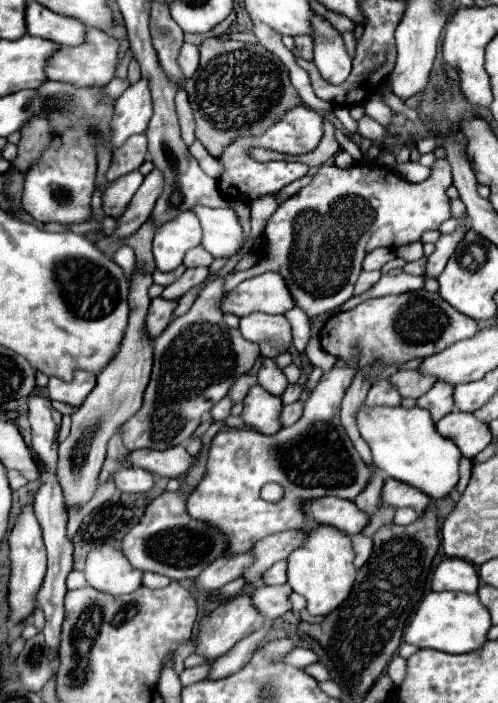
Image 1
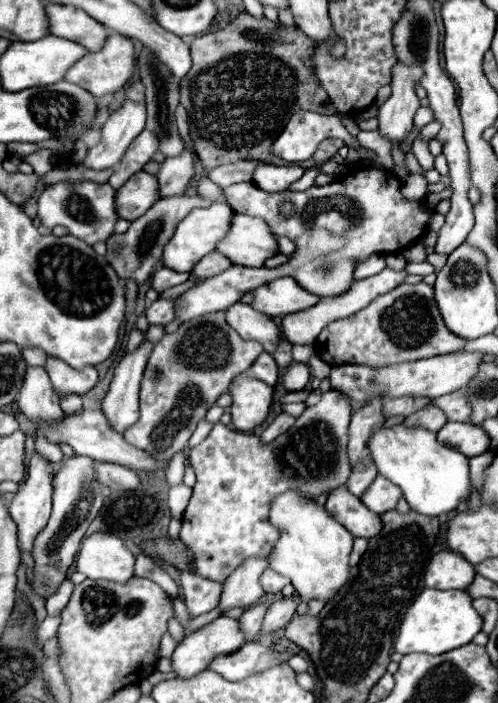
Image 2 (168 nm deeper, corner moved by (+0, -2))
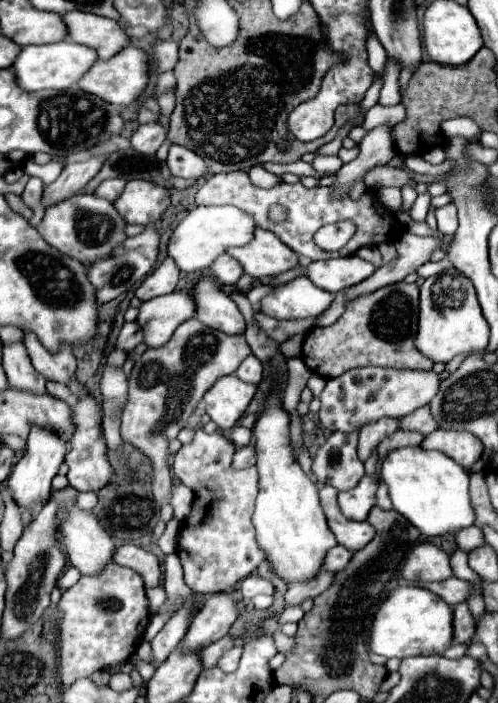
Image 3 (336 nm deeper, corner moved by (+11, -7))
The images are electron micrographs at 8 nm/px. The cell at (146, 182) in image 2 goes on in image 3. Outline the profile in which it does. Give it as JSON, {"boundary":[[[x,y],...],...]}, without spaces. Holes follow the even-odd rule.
{"boundary":[[[147,180],[127,182],[123,194],[115,200],[117,212],[129,224],[153,224],[169,208],[169,190]]]}

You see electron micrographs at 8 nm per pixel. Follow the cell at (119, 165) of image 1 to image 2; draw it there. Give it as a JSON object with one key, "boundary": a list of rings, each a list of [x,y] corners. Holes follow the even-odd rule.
{"boundary":[[[144,129],[128,147],[128,151],[124,153],[122,161],[118,163],[118,167],[114,169],[112,177],[110,177],[110,185],[114,189],[120,189],[134,173],[142,171],[142,167],[152,159],[152,155],[156,153],[156,137],[152,137],[152,131]]]}

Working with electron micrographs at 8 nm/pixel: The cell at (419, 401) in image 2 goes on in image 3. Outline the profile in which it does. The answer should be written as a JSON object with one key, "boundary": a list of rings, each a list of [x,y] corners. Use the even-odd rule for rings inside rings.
{"boundary":[[[383,418],[381,422],[375,422],[371,426],[363,426],[359,432],[359,446],[357,446],[359,460],[365,462],[373,454],[373,450],[379,446],[379,442],[385,436],[391,436],[395,430],[397,430],[397,420],[393,420],[393,418],[389,418],[389,420]]]}

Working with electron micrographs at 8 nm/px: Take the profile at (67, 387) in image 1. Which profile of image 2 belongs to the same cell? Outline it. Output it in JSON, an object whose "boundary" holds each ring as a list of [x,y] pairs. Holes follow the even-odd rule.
{"boundary":[[[48,359],[46,373],[50,375],[54,393],[60,397],[86,395],[98,381],[98,373],[94,367],[84,367],[82,371],[76,371],[56,359]]]}

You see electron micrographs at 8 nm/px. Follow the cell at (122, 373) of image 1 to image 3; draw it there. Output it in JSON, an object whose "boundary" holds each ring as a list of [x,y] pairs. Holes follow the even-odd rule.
{"boundary":[[[73,488],[51,492],[51,500],[43,506],[39,516],[31,522],[31,526],[25,528],[21,540],[15,546],[13,560],[5,566],[7,594],[5,594],[5,612],[3,612],[3,626],[1,626],[3,640],[19,638],[41,618],[41,614],[49,606],[49,594],[65,566],[65,554],[57,540],[57,510],[63,506],[75,506],[75,494],[77,490]]]}

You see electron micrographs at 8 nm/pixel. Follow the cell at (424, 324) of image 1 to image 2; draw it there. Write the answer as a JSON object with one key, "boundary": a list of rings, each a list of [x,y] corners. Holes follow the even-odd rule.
{"boundary":[[[402,283],[396,289],[376,297],[368,307],[360,309],[352,317],[336,319],[318,335],[314,349],[328,365],[366,365],[380,369],[404,361],[418,361],[434,355],[446,355],[460,351],[466,339],[454,335],[434,301],[434,289],[426,283],[408,285]]]}

